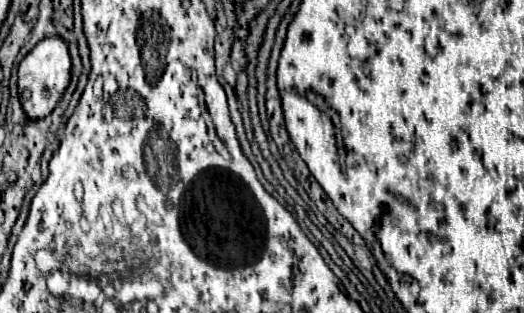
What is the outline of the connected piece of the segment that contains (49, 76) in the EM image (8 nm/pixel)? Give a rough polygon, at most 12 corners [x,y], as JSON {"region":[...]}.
{"region":[[42,39],[18,67],[28,117],[46,117],[70,83],[68,45]]}

